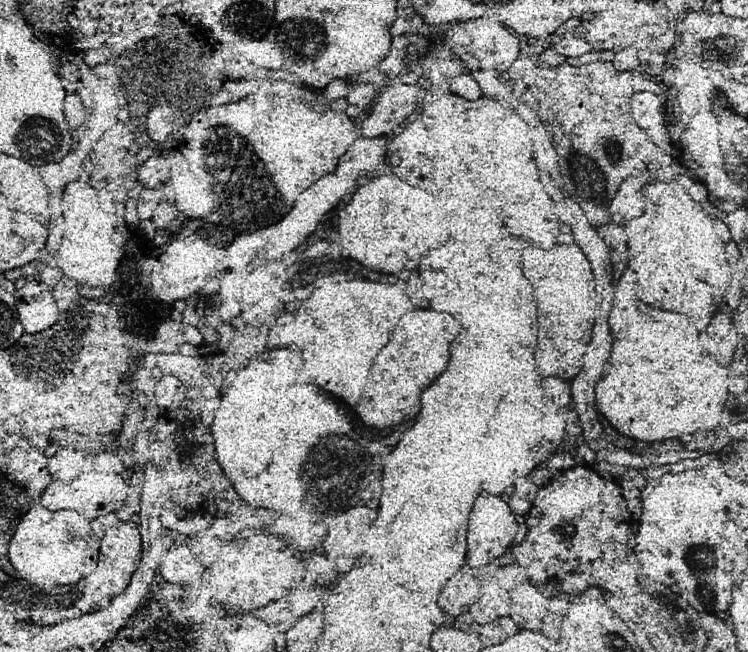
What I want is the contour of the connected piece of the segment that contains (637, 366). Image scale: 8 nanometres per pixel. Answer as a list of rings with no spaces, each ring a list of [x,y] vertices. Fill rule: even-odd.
[[[627,268],[611,304],[609,326],[615,336],[605,376],[597,382],[596,408],[631,438],[655,442],[717,429],[729,393],[726,368],[711,360],[695,340],[695,328],[683,314],[653,308],[635,294],[637,274]]]

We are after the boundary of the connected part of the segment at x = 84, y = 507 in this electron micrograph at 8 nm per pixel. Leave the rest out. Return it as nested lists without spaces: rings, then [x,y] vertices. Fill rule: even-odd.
[[[97,470],[91,472],[81,472],[81,476],[69,484],[53,480],[51,486],[43,492],[43,506],[49,510],[59,510],[59,508],[69,508],[81,512],[87,520],[95,520],[97,516],[103,516],[107,512],[117,510],[127,494],[127,486],[119,476],[113,474],[101,474]]]

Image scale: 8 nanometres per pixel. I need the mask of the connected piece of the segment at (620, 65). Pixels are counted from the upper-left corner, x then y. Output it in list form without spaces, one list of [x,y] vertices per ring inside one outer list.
[[[625,48],[625,50],[621,50],[621,52],[615,54],[613,64],[615,64],[617,70],[633,70],[633,68],[637,68],[639,62],[637,62],[635,50],[633,48]]]

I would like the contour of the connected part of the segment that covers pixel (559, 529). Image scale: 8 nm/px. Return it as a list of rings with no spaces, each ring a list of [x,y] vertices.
[[[575,466],[537,492],[529,516],[529,532],[513,548],[513,554],[545,598],[573,598],[587,586],[599,586],[619,594],[633,608],[641,606],[637,576],[625,560],[629,512],[615,482],[585,466]]]

